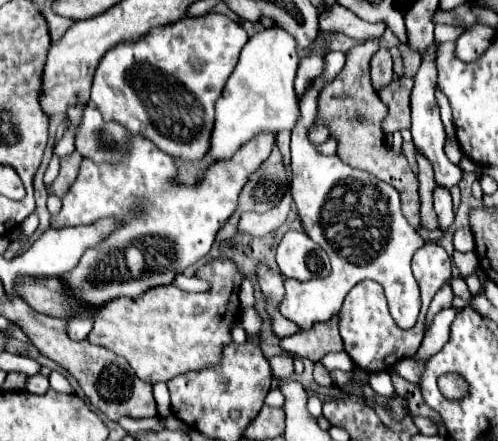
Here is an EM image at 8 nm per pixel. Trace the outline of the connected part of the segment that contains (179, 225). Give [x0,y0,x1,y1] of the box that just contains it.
[50,131,276,311]

